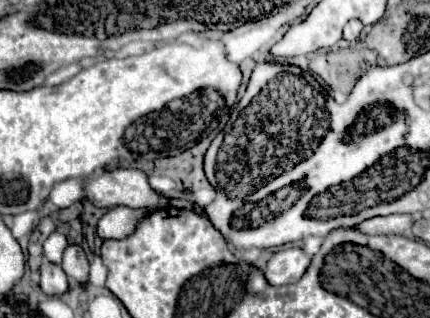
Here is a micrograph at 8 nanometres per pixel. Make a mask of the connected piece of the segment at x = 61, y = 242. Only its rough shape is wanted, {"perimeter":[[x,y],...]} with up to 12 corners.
{"perimeter":[[53,232],[43,242],[43,254],[49,262],[61,264],[69,246],[61,232]]}

